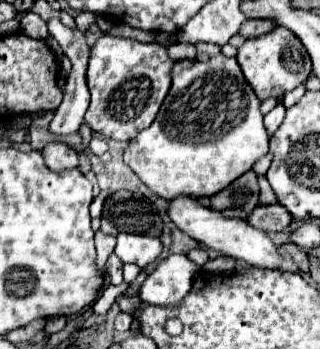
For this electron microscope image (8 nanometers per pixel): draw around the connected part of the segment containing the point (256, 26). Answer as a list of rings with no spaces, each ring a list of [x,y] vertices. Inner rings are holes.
[[[246,19],[246,23],[242,23],[240,27],[240,35],[244,35],[246,39],[250,37],[260,37],[262,33],[268,33],[274,25],[274,21],[268,21],[268,19]]]

